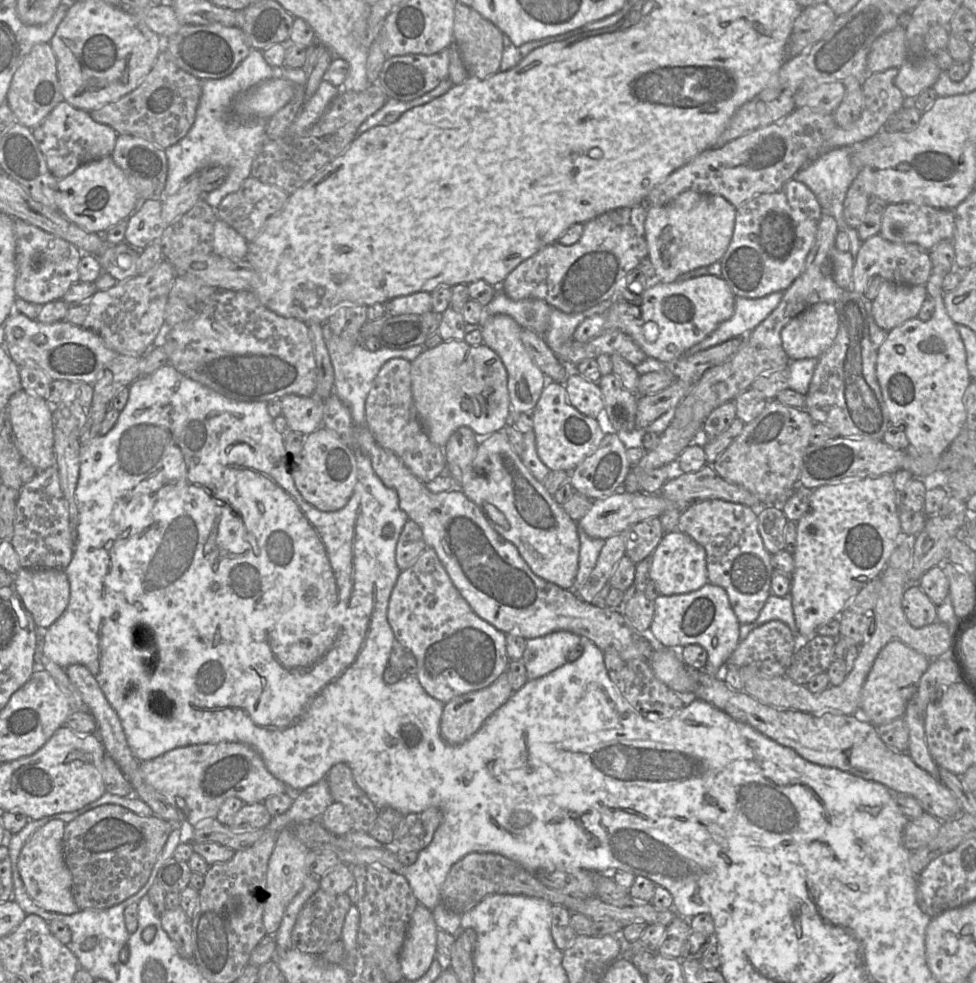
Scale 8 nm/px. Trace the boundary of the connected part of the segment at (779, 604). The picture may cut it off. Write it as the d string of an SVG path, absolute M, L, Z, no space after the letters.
M771 593L761 609L758 618L752 623L740 625L740 642L746 639L751 631L772 620L784 622L797 638L800 637L790 595L778 597Z

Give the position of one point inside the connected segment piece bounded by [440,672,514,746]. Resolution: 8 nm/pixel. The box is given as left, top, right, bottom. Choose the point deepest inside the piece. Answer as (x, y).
(462, 717)

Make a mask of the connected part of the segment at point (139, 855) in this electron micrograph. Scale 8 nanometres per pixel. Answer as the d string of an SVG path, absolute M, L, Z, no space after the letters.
M104 804L66 823L62 848L72 876L72 895L80 910L106 909L136 894L148 881L175 825L157 815L141 816L116 804Z

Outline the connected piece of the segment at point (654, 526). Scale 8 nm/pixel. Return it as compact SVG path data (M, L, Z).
M652 517L632 525L621 534L625 541L625 555L637 564L655 551L665 532L660 518Z

